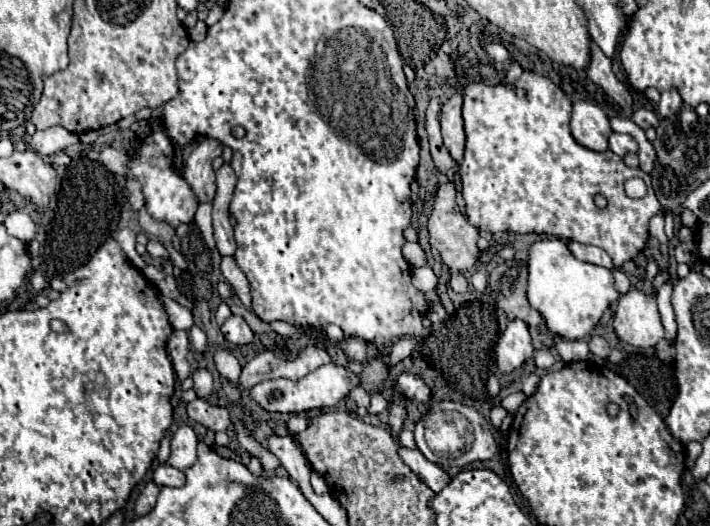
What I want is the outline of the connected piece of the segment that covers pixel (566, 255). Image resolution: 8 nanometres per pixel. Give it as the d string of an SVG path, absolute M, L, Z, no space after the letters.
M550 237L530 247L528 259L528 301L540 311L550 333L576 341L588 337L602 313L620 297L610 269L578 261L562 239Z

